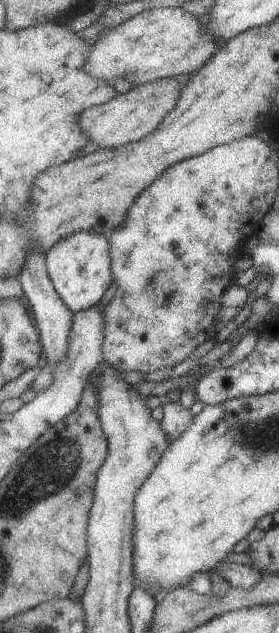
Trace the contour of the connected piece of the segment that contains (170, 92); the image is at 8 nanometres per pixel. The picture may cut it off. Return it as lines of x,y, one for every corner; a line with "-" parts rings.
175,77
167,79
156,79
155,81
133,86
129,91
123,94
117,94
105,103
94,105
84,109
78,117
78,126
89,136
89,142
95,142
97,148
116,148
124,146
126,143
131,143
140,140
147,134
150,134
154,128
160,124
160,121
165,117
167,112
170,112
178,102
181,86
178,85

